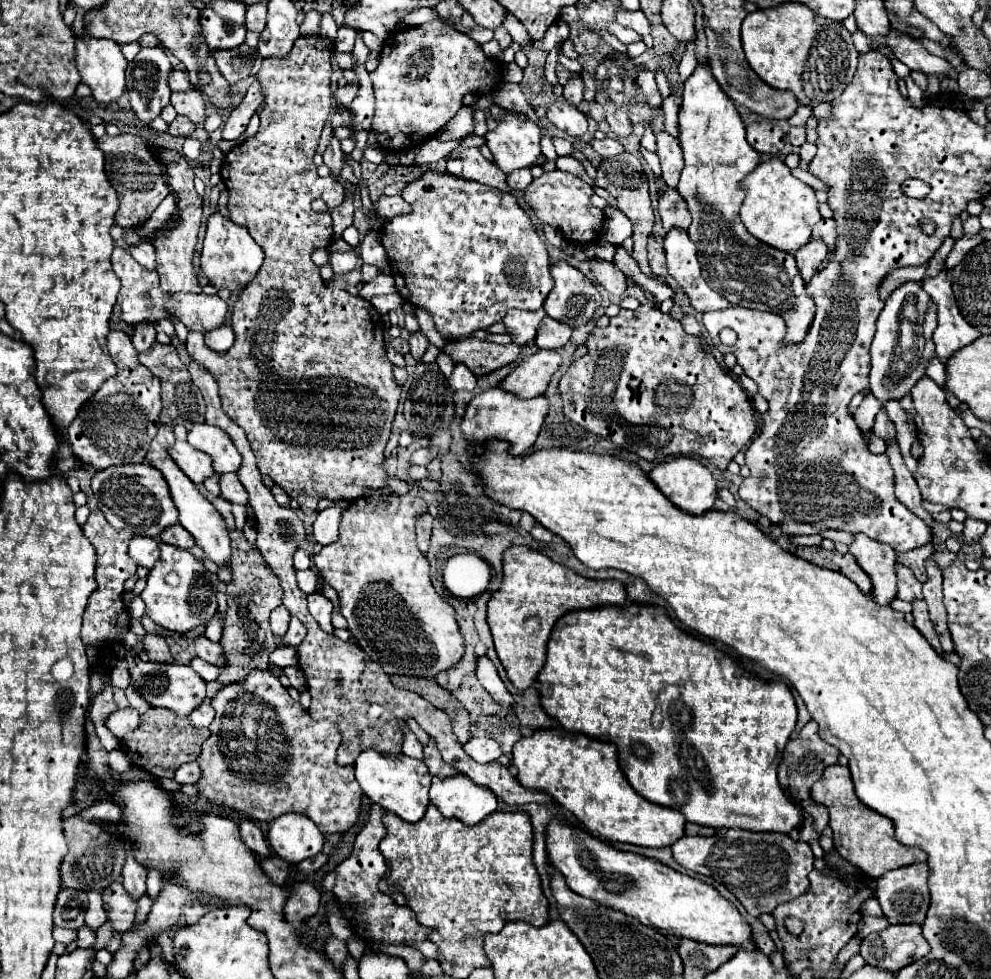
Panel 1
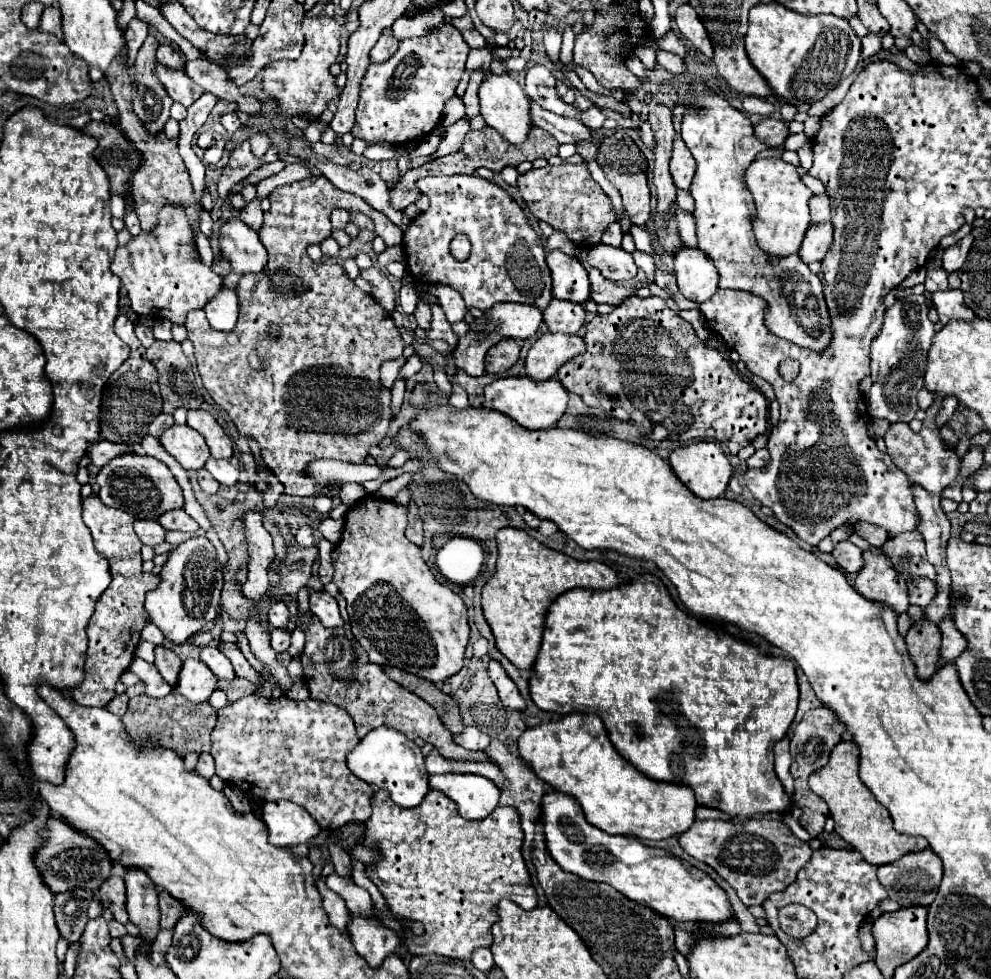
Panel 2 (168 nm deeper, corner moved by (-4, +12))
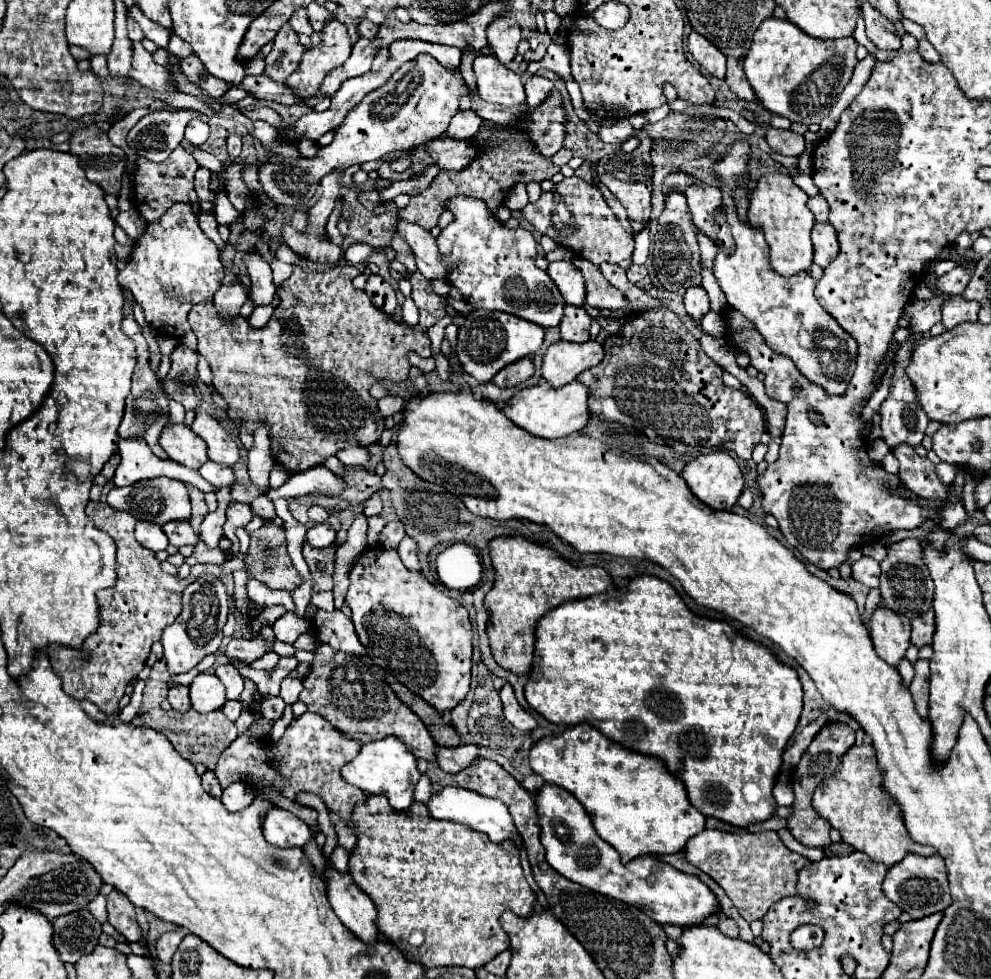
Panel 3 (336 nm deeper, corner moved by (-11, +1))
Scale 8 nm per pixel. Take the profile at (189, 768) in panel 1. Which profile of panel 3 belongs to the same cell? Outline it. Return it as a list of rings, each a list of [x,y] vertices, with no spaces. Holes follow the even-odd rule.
[[[206,772],[206,774],[202,776],[202,786],[204,786],[204,790],[206,790],[208,794],[212,794],[214,798],[220,798],[220,796],[222,796],[222,788],[220,788],[218,778],[216,778],[214,772]]]

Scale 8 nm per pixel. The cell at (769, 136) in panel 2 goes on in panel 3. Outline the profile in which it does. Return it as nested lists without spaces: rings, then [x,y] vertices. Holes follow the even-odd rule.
[[[770,128],[766,132],[766,142],[774,152],[780,152],[784,156],[800,156],[804,152],[804,136],[792,130]]]

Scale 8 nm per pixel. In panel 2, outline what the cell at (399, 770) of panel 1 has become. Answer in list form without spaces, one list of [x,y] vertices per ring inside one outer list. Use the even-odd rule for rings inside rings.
[[[379,727],[367,733],[359,745],[347,755],[349,769],[363,781],[377,789],[387,789],[391,799],[401,807],[417,807],[429,793],[429,773],[425,771],[425,755],[407,737],[399,735],[395,729]]]

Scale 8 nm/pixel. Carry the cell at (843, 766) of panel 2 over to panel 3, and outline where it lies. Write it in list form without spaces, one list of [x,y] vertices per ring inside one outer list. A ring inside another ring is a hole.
[[[870,744],[852,746],[840,760],[840,766],[816,788],[812,798],[814,810],[842,834],[842,840],[856,850],[866,852],[874,862],[882,862],[888,868],[900,862],[906,854],[932,856],[932,846],[914,842],[904,826],[902,810],[896,800],[882,788],[882,772],[878,768],[876,750]]]

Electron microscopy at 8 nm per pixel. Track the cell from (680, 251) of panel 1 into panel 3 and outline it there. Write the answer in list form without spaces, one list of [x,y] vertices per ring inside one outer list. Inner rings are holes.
[[[690,288],[690,292],[686,292],[684,296],[684,306],[686,312],[692,320],[702,320],[704,314],[708,314],[710,310],[710,302],[708,302],[708,294],[704,288]]]

